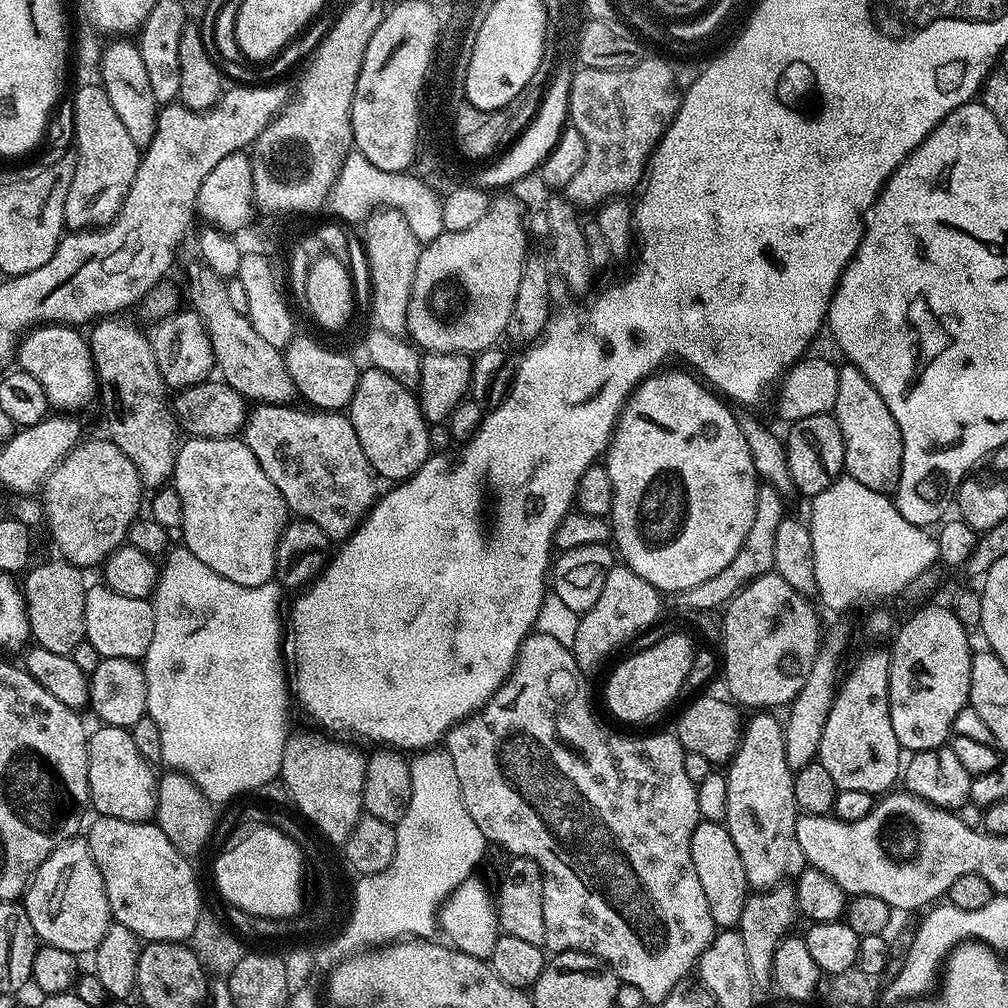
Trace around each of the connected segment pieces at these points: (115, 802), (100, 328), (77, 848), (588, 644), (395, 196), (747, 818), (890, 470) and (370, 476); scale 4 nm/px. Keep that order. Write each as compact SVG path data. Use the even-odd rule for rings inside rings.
M107 726L97 727L97 732L93 731L88 737L88 799L90 808L96 816L109 816L110 818L122 818L122 822L142 822L149 823L156 814L156 785L158 783L158 772L153 765L148 763L146 758L138 751L138 746L134 746L134 738L127 728L110 728Z
M101 318L91 325L92 333L87 333L88 349L92 352L92 361L96 367L99 399L104 399L104 416L108 419L108 432L112 443L119 446L122 454L134 462L140 480L145 489L155 490L167 485L172 479L172 471L176 465L178 451L178 425L170 407L170 392L166 387L162 374L158 370L158 362L154 362L154 350L149 333L135 328L124 318Z
M84 838L62 842L48 855L28 881L22 903L37 937L44 944L58 946L58 950L67 952L95 952L98 942L102 942L102 934L106 934L108 925L113 923L102 874Z
M620 562L613 566L610 574L606 574L606 582L602 585L602 594L598 594L598 602L594 602L594 606L590 606L590 610L583 613L578 622L578 634L571 649L580 671L585 674L591 673L591 668L598 667L615 648L622 647L627 640L632 640L639 632L646 631L660 616L660 600L660 591L650 586L646 578L638 578L638 574L634 574L634 570L630 570L627 564Z
M352 150L338 171L328 204L338 217L357 224L366 220L369 213L379 207L397 208L409 222L415 236L425 244L444 232L443 201L437 193L424 192L425 186L413 173L399 174L380 170L365 155Z
M752 714L743 725L736 752L726 765L726 818L723 825L728 829L730 838L734 838L734 846L738 846L738 854L742 858L742 867L746 870L748 887L752 890L772 888L775 884L783 884L789 878L795 878L804 871L806 861L802 854L802 846L798 846L796 818L798 809L794 802L794 771L787 764L786 746L784 745L784 727L772 714Z
M847 362L839 365L838 374L838 402L834 415L838 426L842 430L844 439L844 472L854 477L862 486L870 486L870 490L885 494L895 493L898 478L902 474L902 434L898 430L898 422L894 422L894 414L890 414L890 406L882 402L882 394L874 390L874 386L853 364Z
M288 402L256 404L253 412L251 409L247 413L242 429L243 442L250 446L250 454L258 458L258 466L266 470L266 478L278 486L278 494L282 494L289 513L314 522L328 535L329 541L343 542L352 535L381 495L381 477L376 475L374 466L370 466L366 454L362 454L362 442L358 442L358 434L354 434L354 426L347 415L336 410L309 410L307 407L292 406Z

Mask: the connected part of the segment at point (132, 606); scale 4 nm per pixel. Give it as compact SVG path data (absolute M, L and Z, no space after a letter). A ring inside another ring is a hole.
M96 582L86 594L86 634L84 639L98 650L101 658L126 658L139 661L150 650L154 638L154 610L151 599L126 598L126 594L114 594Z

